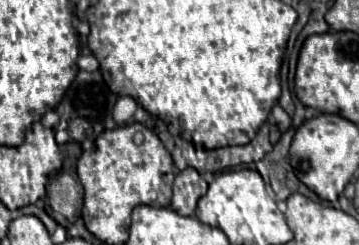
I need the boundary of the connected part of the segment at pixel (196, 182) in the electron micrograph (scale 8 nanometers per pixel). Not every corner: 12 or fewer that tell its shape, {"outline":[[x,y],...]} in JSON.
{"outline":[[193,167],[175,177],[171,209],[193,215],[204,181]]}

